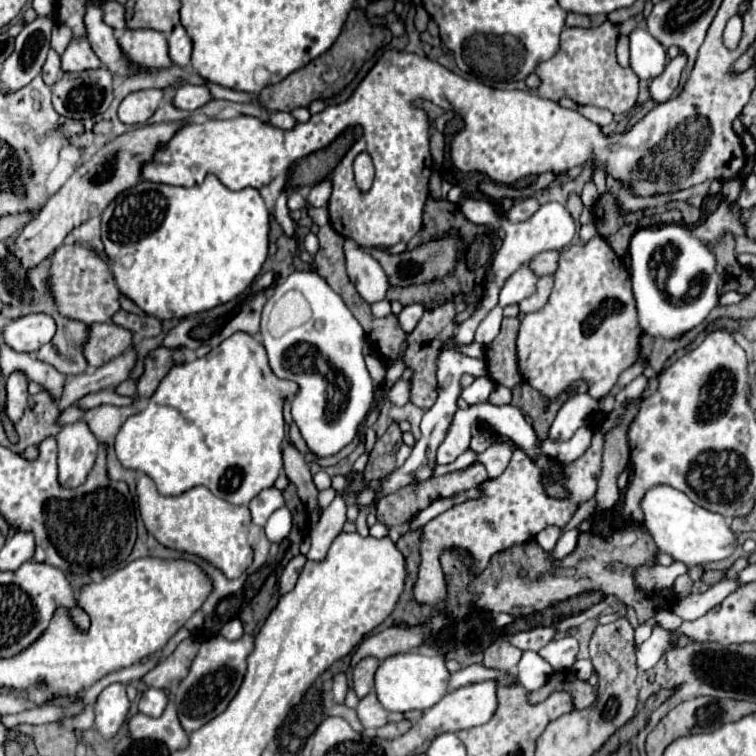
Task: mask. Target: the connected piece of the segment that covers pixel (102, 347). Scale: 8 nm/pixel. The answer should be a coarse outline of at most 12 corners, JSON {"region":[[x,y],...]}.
{"region":[[92,324],[84,356],[102,366],[132,346],[132,332]]}

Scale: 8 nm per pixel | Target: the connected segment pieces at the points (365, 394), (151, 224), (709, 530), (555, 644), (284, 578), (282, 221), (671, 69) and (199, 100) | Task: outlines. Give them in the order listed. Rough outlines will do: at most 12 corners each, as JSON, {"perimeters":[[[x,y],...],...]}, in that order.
{"perimeters":[[[316,272],[262,312],[270,368],[298,384],[310,452],[356,438],[374,404],[366,336]],[[140,180],[102,212],[120,294],[172,320],[268,256],[258,190]],[[660,484],[642,500],[658,550],[688,568],[738,546],[722,514]],[[574,636],[548,642],[538,654],[552,670],[568,670],[578,654]],[[294,556],[284,568],[278,592],[286,594],[294,588],[298,574],[306,564],[304,556]],[[281,191],[276,202],[275,220],[288,237],[295,237],[295,224],[290,217],[287,198],[290,191]],[[680,52],[652,80],[650,94],[658,104],[678,88],[688,62]],[[184,84],[176,88],[172,104],[196,110],[210,100],[208,88]]]}

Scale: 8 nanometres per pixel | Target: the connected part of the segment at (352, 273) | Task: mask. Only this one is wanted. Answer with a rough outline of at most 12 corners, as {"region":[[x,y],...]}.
{"region":[[346,240],[348,276],[368,304],[384,300],[390,284],[382,266]]}

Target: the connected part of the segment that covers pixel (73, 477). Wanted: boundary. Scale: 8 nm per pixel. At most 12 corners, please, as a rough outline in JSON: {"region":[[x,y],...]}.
{"region":[[84,420],[58,438],[58,482],[84,484],[98,440]]}

